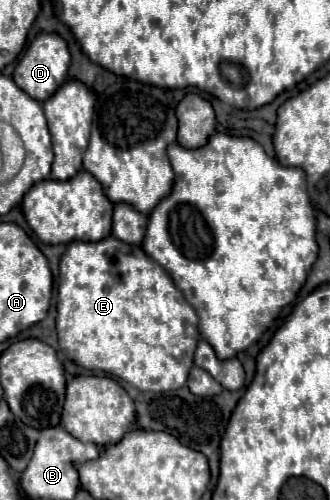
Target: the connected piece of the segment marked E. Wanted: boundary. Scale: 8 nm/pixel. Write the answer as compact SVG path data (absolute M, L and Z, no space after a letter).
M108 236L100 242L70 242L60 258L58 318L56 332L60 350L88 370L100 370L120 378L142 392L168 392L186 384L198 346L198 316L188 306L172 278L152 262L140 246Z

